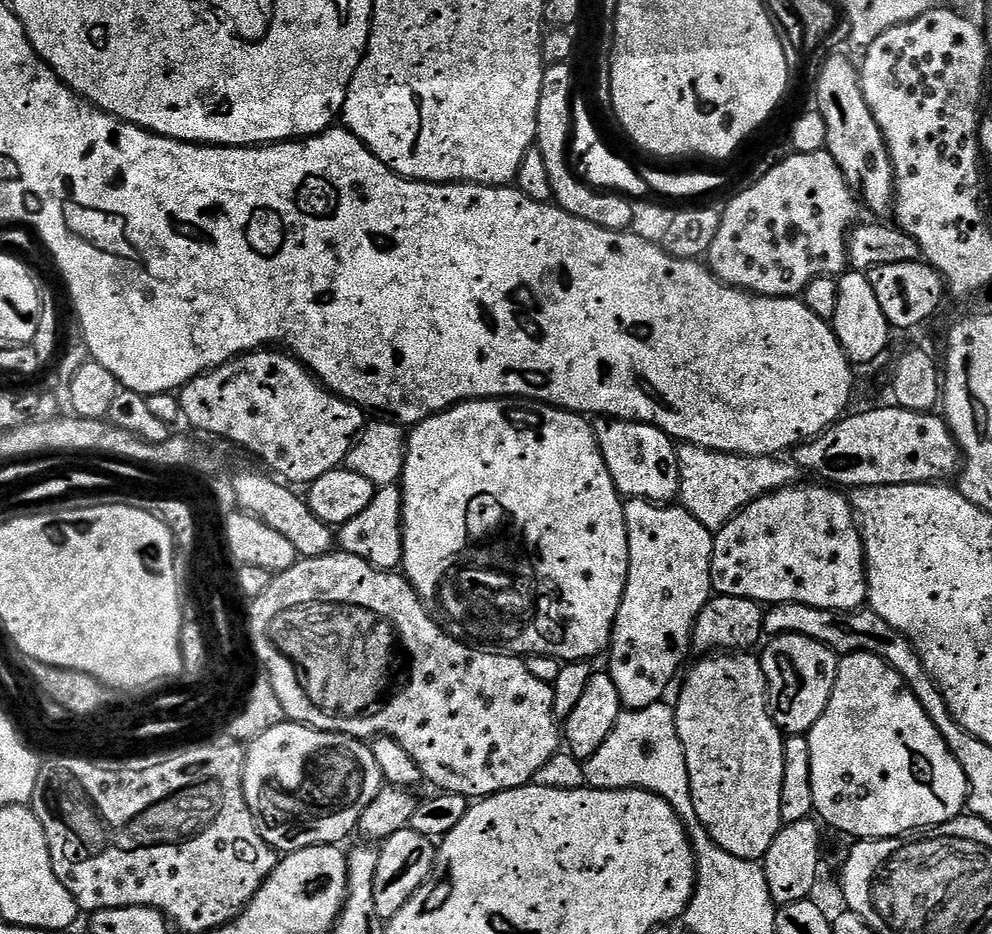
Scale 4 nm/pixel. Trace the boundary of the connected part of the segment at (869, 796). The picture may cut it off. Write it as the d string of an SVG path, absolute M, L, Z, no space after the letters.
M850 652L837 663L836 681L834 690L830 694L830 702L826 706L822 718L818 718L818 722L814 722L814 726L806 735L810 746L810 782L814 790L815 815L825 825L828 823L830 827L837 828L838 831L845 832L848 836L856 836L852 838L857 841L904 838L909 834L916 834L921 830L936 828L940 824L950 822L965 811L968 803L968 783L962 766L958 766L958 758L954 758L954 754L946 746L942 734L936 729L934 722L926 714L926 710L922 710L918 698L914 698L914 694L898 674L898 670L891 668L881 656L875 656L869 652Z

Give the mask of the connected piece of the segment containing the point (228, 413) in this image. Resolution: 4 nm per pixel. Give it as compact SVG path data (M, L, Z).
M257 350L213 368L179 389L180 411L200 432L221 436L240 448L260 456L269 473L292 486L313 484L322 474L341 467L352 443L364 430L365 409L329 392L295 356L284 350Z

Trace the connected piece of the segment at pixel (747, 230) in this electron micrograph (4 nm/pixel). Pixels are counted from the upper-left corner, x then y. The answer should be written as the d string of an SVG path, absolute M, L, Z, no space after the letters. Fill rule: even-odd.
M827 150L815 152L814 154L797 152L789 155L787 160L781 160L778 166L774 166L774 170L770 170L770 174L766 174L762 179L749 183L749 185L749 188L745 192L738 193L728 205L723 205L720 226L718 228L718 238L714 238L714 242L710 246L706 257L708 269L723 284L729 284L732 288L741 288L744 292L753 292L756 296L773 296L774 298L790 296L796 298L803 294L807 290L807 287L820 276L836 278L845 271L846 233L857 223L856 204L858 208L858 200L852 189L848 187L848 183L838 166L838 162L834 162L834 158Z

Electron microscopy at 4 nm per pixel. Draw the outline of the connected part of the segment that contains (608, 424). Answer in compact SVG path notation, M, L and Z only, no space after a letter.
M600 418L595 421L594 427L600 453L606 462L606 470L621 497L648 500L651 504L662 505L667 505L679 497L680 471L678 470L678 454L676 453L677 445L672 437L667 436L662 429L656 428L652 424L643 424L637 420Z

